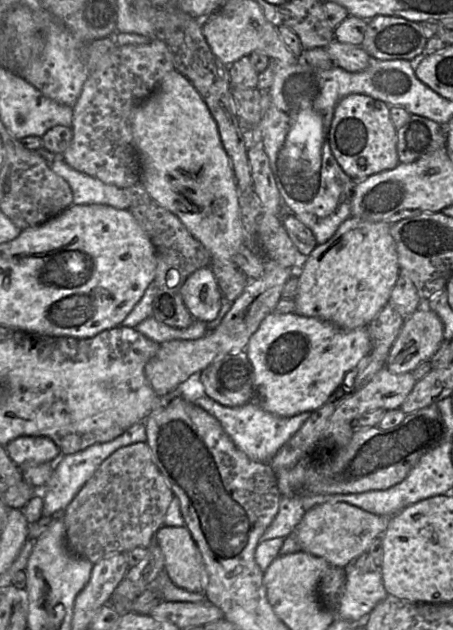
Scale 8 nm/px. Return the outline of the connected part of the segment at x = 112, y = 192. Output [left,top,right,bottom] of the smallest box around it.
[50,157,130,209]

